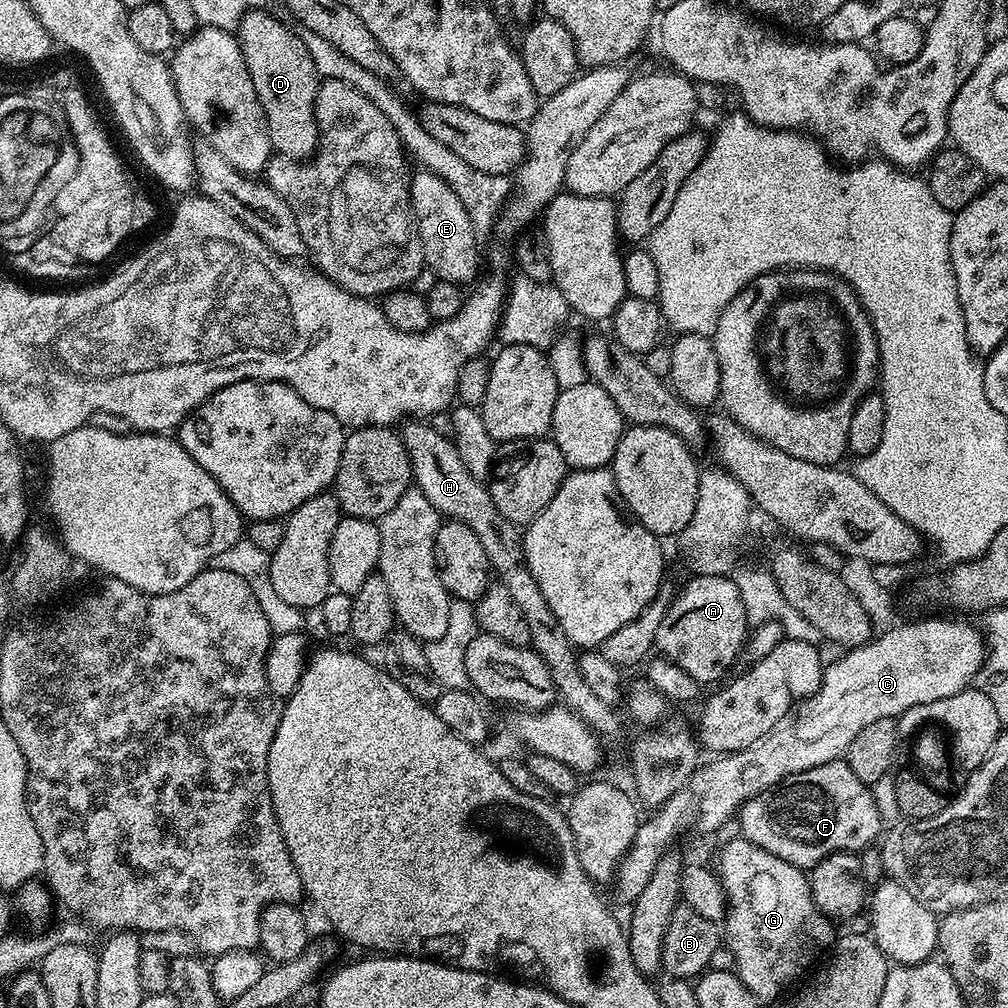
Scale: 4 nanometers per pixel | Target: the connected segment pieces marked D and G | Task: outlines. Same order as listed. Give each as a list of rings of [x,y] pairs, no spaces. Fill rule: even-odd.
[[[253,10],[241,18],[238,39],[242,57],[257,90],[258,102],[265,110],[273,149],[287,160],[303,162],[311,157],[320,142],[316,125],[318,77],[314,58],[310,58],[303,35],[295,27],[287,28],[278,17],[266,13]]]
[[[737,838],[737,840],[728,840],[725,842],[724,849],[720,852],[720,870],[718,869],[718,877],[727,900],[727,911],[724,913],[722,919],[722,944],[723,947],[728,948],[730,954],[733,955],[736,977],[751,990],[757,1000],[761,1002],[767,1002],[767,1000],[773,1000],[773,1002],[779,1001],[782,996],[780,991],[782,991],[787,984],[794,983],[795,980],[815,962],[816,955],[818,955],[819,952],[827,953],[829,949],[831,949],[834,943],[834,935],[832,936],[832,928],[834,928],[833,921],[816,910],[816,903],[812,897],[812,886],[805,869],[794,866],[782,858],[778,858],[778,854],[770,854],[770,850],[762,850],[762,846],[758,846],[749,840]]]

